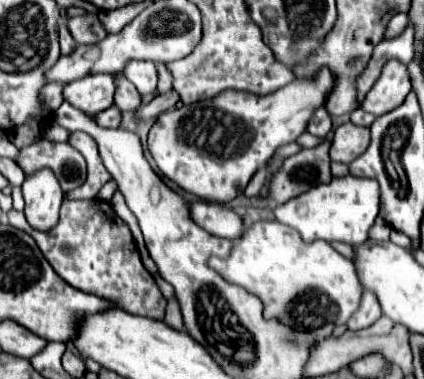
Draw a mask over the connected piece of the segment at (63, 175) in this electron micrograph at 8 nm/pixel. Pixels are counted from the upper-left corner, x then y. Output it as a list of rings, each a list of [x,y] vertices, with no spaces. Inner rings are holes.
[[[38,139],[20,149],[16,163],[26,175],[36,173],[42,167],[52,169],[52,173],[58,177],[58,183],[62,185],[62,191],[72,191],[86,181],[86,161],[82,153],[70,143]]]

